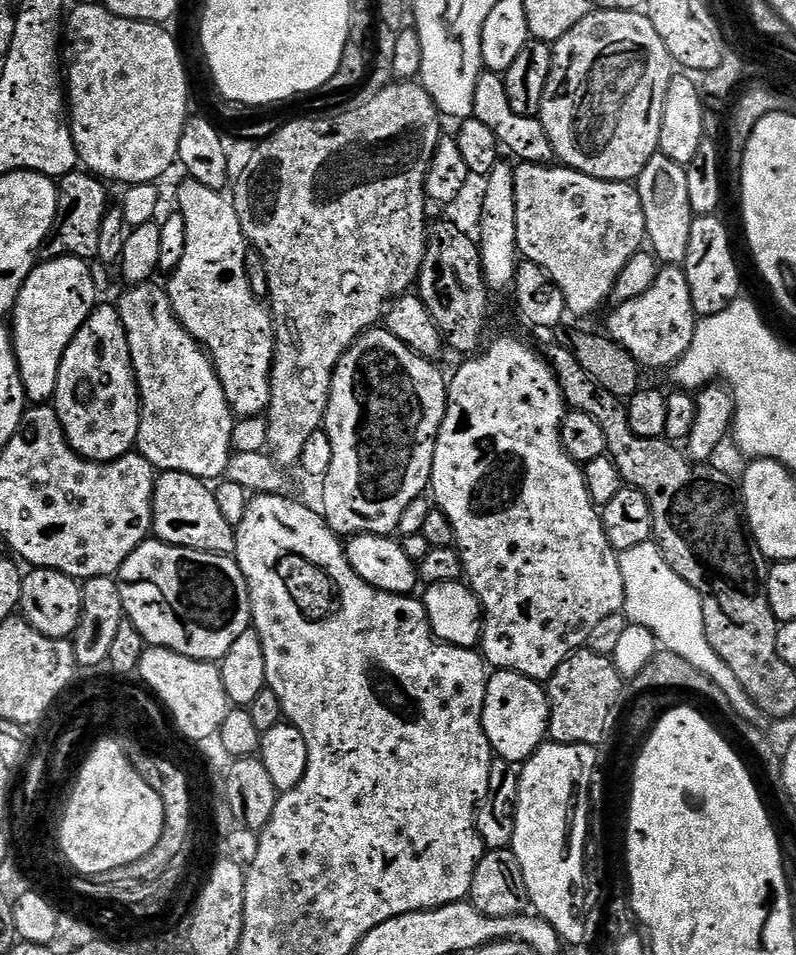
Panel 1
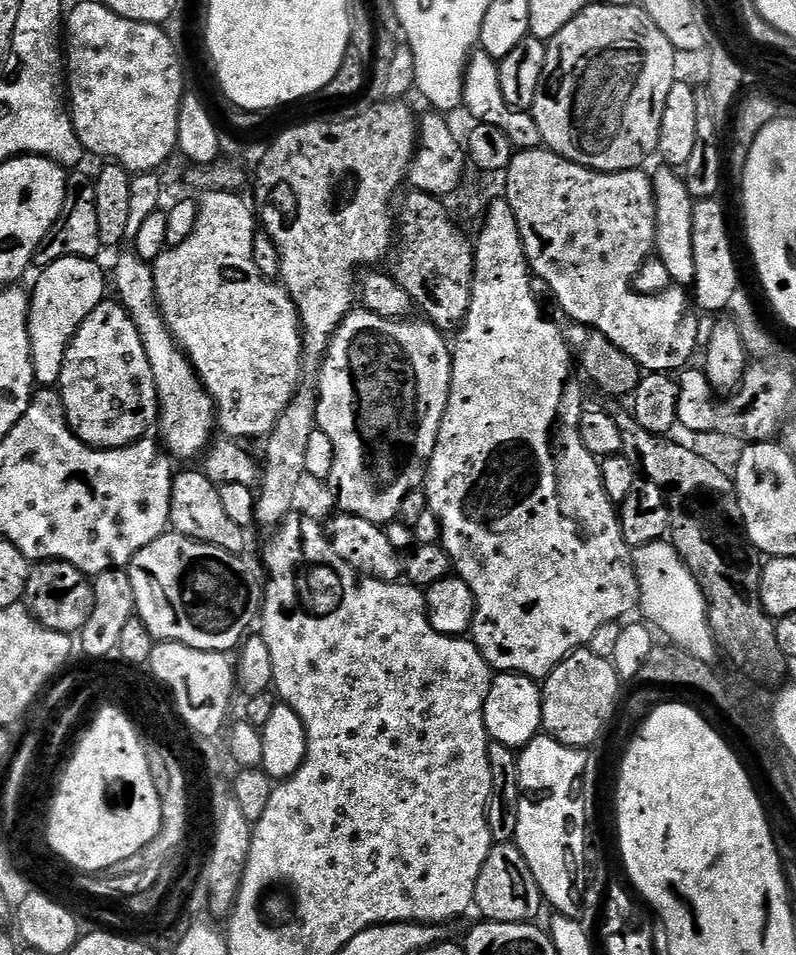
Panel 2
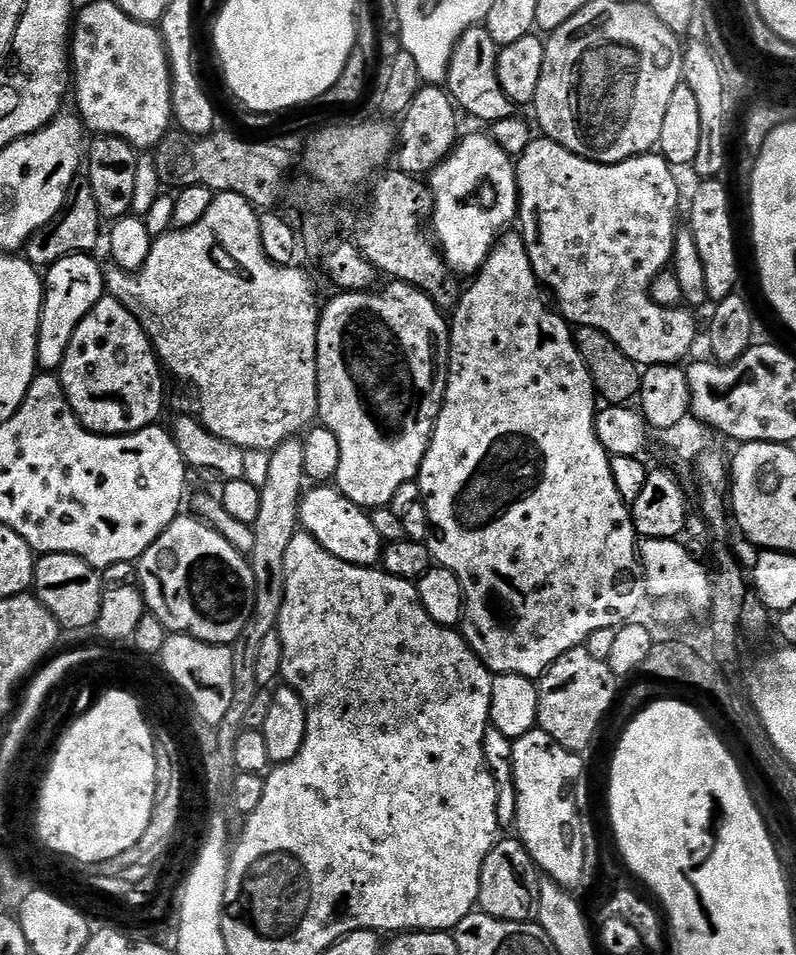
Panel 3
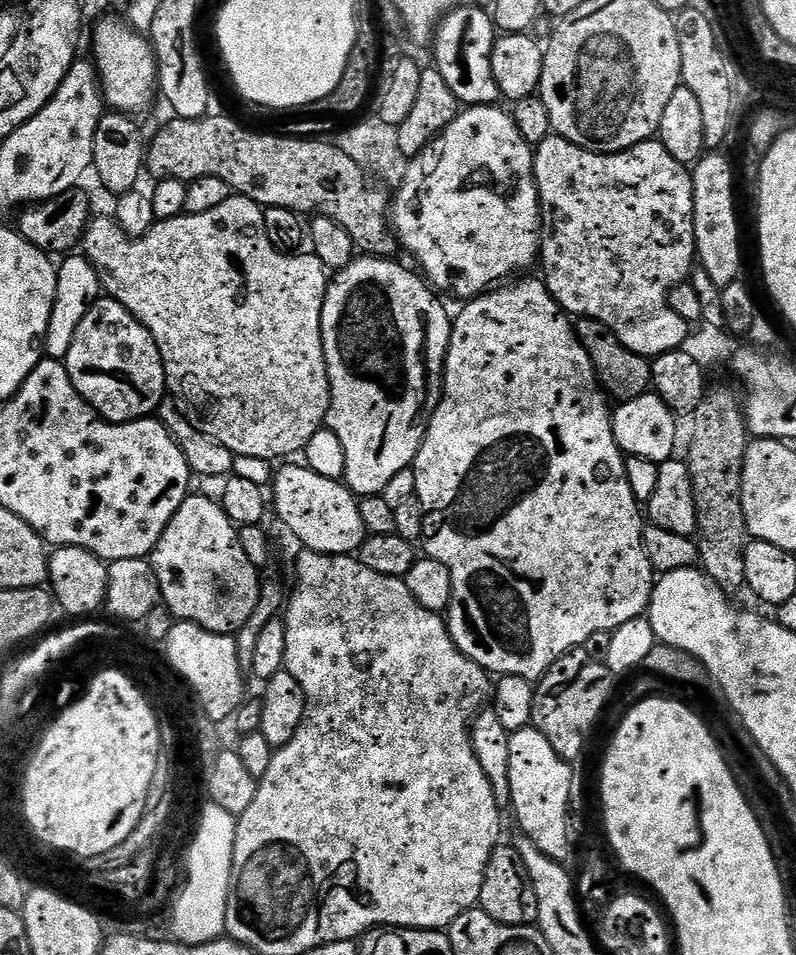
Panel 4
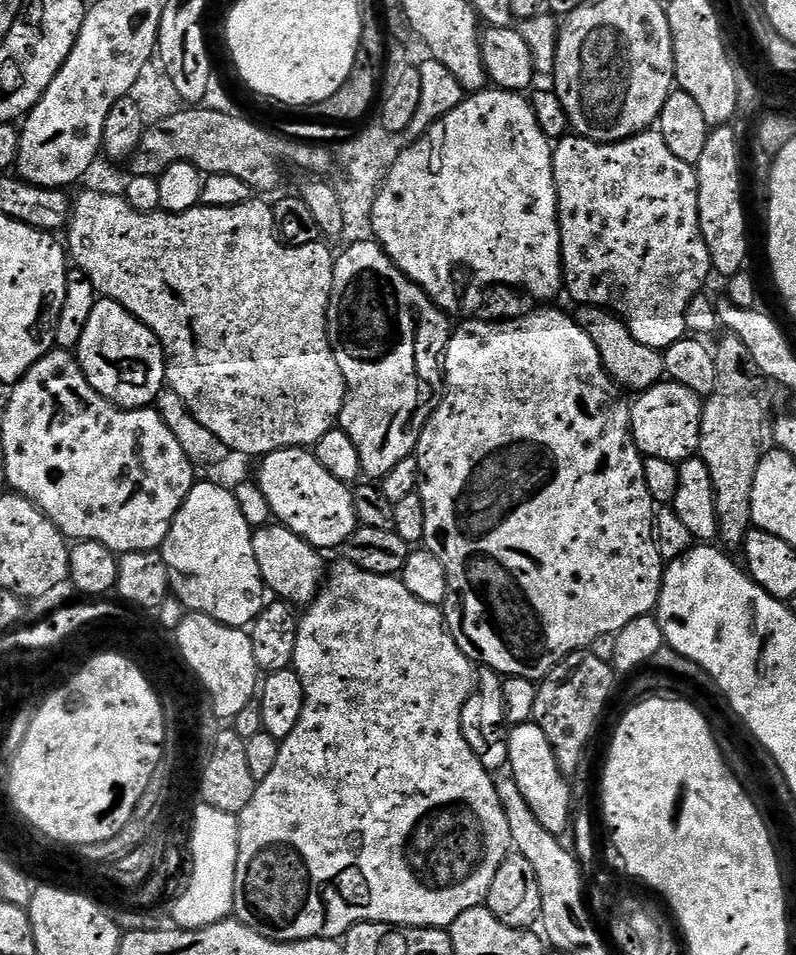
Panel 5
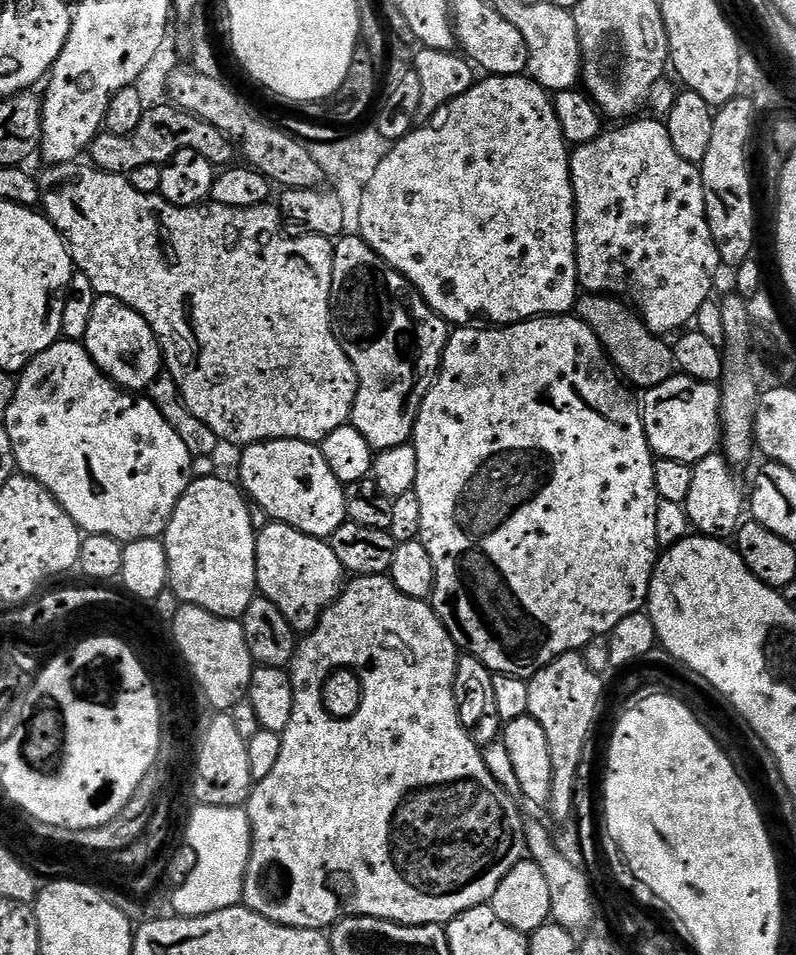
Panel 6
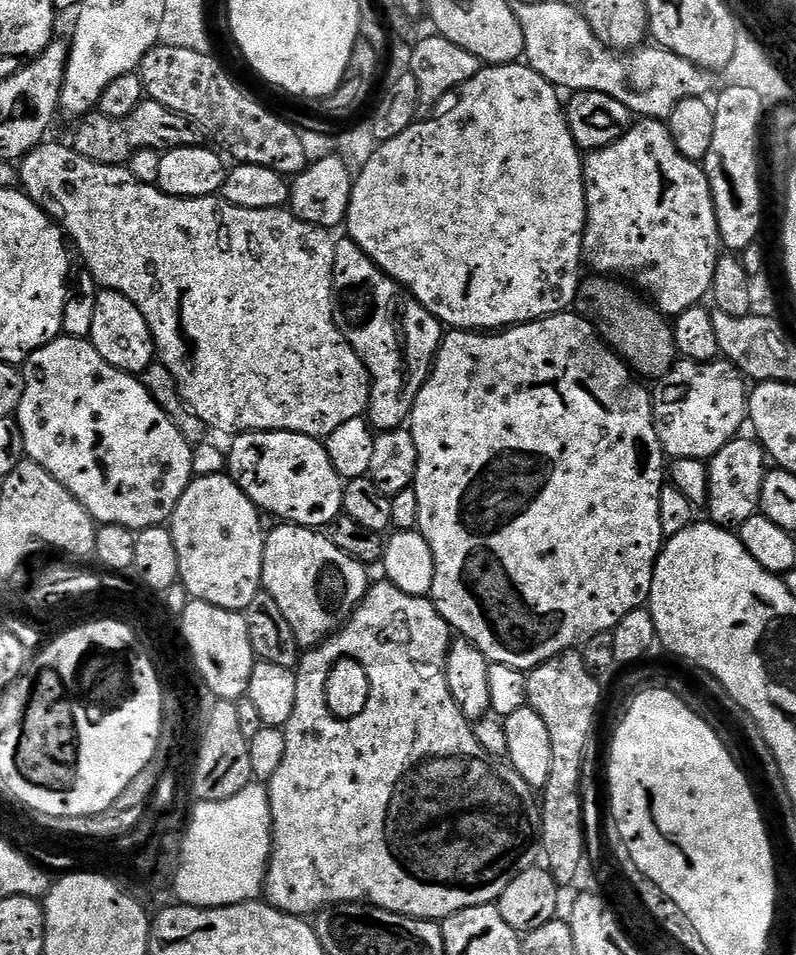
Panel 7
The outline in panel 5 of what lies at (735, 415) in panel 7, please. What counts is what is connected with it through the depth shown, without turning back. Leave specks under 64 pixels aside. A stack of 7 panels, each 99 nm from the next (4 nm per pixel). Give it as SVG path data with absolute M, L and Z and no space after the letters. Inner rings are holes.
M661 382L639 393L631 401L630 407L632 437L641 456L666 458L666 462L679 465L699 453L704 405L701 397L696 396L692 390L686 390L681 384Z

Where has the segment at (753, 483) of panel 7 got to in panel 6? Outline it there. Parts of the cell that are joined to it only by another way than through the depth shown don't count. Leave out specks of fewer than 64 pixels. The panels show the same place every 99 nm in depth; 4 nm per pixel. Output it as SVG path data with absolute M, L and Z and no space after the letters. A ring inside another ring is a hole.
M713 454L692 465L693 481L690 494L683 504L688 523L701 536L712 536L716 540L727 541L735 537L746 516L746 488L740 485L733 465L723 454Z

